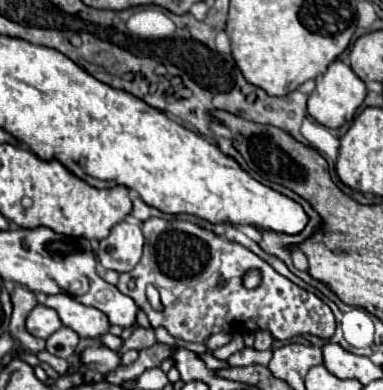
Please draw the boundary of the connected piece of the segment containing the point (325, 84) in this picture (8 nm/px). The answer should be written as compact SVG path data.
M334 60L324 76L318 80L316 90L308 96L308 114L326 128L340 128L344 122L352 120L358 106L366 98L366 84L354 74L354 70L342 60Z

